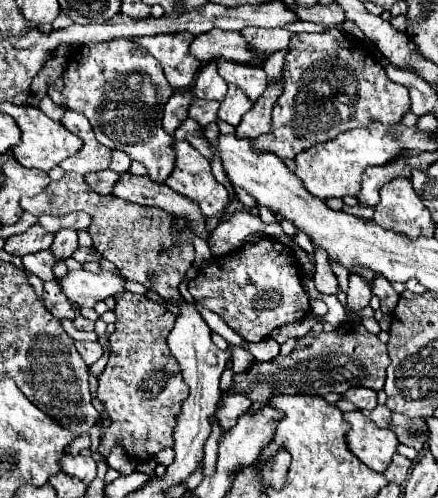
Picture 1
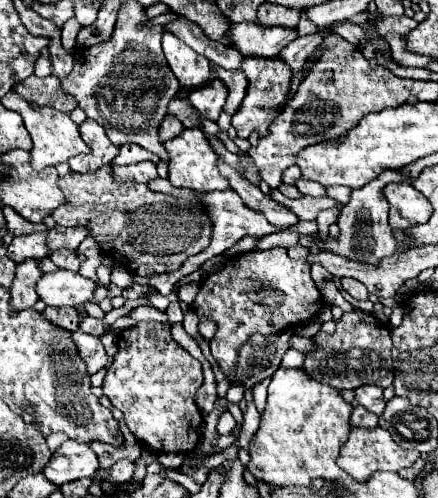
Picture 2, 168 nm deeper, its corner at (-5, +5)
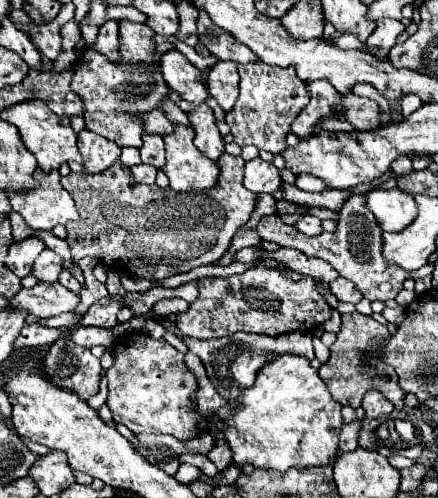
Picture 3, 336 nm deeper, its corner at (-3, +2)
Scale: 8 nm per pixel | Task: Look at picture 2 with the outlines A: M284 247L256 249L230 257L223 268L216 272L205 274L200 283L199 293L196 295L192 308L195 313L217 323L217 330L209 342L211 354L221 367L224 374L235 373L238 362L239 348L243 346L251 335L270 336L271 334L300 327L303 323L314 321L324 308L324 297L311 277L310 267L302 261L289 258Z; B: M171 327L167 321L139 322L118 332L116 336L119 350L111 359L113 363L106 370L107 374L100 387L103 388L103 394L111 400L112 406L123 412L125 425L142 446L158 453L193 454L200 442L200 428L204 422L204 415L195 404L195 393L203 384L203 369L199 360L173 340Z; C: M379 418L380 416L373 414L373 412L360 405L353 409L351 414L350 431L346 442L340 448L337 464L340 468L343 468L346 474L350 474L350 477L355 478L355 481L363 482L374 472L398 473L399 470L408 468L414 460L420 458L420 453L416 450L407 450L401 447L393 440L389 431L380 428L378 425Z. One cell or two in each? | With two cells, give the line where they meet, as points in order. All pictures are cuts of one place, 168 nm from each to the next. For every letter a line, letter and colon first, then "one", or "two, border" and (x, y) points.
A: one
B: one
C: two, border (378, 425), (374, 427), (360, 427), (358, 425), (350, 427)

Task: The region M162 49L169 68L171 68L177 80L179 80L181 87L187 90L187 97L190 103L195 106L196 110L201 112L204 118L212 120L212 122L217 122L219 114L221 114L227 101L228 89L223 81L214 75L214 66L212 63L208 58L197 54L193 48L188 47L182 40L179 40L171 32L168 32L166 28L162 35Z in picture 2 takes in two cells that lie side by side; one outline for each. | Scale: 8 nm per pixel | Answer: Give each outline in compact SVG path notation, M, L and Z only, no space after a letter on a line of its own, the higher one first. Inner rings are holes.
M166 28L162 35L162 49L169 68L184 90L194 90L212 80L214 66L208 58L197 54Z
M213 75L207 84L187 91L188 100L204 118L217 122L227 101L228 89L219 77Z

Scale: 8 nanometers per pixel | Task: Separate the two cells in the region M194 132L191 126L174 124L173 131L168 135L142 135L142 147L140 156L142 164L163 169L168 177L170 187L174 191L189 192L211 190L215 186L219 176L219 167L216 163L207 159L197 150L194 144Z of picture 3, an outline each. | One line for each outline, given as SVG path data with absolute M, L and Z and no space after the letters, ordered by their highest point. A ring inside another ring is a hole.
M174 124L173 131L163 136L166 151L162 168L174 191L211 190L219 176L219 167L197 150L191 126Z
M143 134L140 148L142 164L162 169L165 163L166 151L162 135Z

